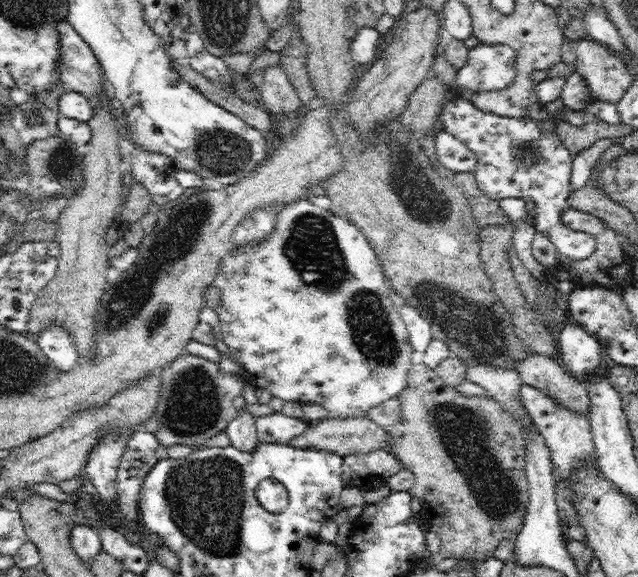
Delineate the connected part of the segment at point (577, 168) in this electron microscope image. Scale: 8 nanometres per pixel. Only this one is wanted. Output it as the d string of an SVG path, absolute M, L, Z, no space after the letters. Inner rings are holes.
M601 138L594 142L590 148L581 150L572 160L571 190L584 188L590 180L590 175L601 154L615 143L619 144L619 138Z

